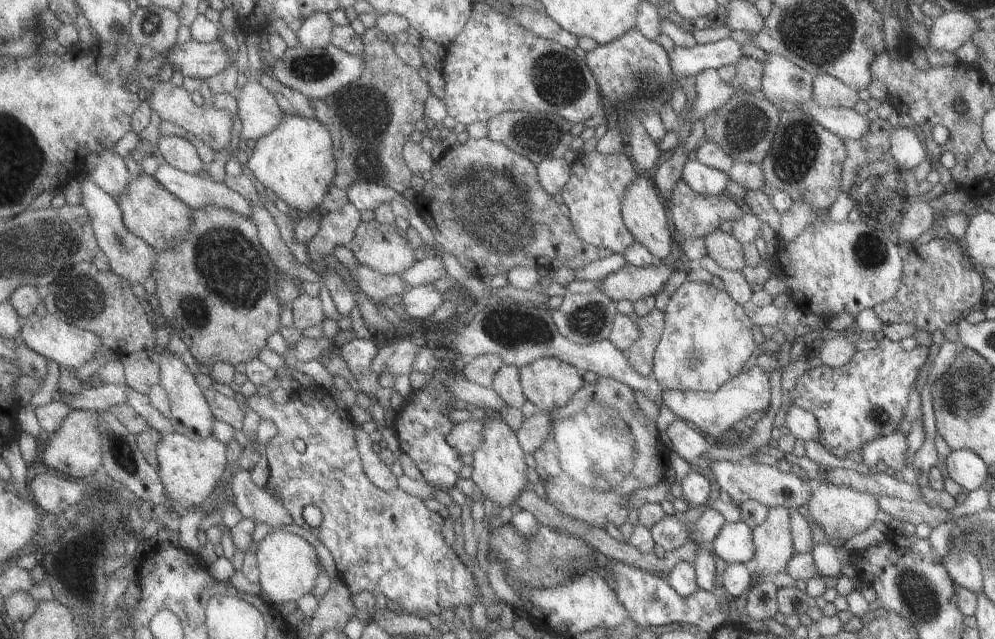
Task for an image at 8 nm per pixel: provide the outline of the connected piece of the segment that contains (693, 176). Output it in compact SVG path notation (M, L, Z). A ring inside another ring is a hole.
M687 160L681 170L681 180L692 190L705 195L717 195L725 191L728 175L721 170L695 160Z

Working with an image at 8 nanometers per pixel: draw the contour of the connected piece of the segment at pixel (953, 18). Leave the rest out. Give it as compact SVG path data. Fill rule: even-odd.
M962 11L944 12L933 19L931 30L928 33L928 44L934 50L955 52L965 42L971 40L977 32L979 20L971 14Z

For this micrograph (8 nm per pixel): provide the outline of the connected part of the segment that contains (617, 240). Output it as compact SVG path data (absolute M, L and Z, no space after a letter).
M594 150L584 153L571 164L570 178L560 192L578 238L613 253L623 253L635 241L621 215L621 202L626 189L638 176L628 158L624 152L605 155Z

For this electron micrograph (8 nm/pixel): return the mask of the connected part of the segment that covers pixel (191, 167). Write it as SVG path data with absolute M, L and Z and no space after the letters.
M167 135L160 138L159 153L166 162L183 171L198 174L204 169L204 161L198 154L198 148L190 140L177 135Z

